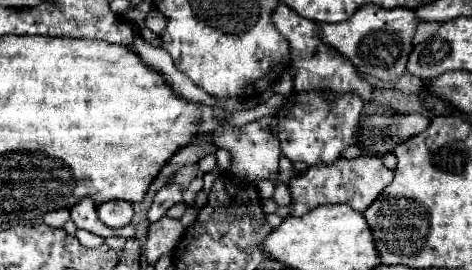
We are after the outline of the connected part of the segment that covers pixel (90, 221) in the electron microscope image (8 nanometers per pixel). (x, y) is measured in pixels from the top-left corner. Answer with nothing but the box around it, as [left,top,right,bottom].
[70,199,134,237]

